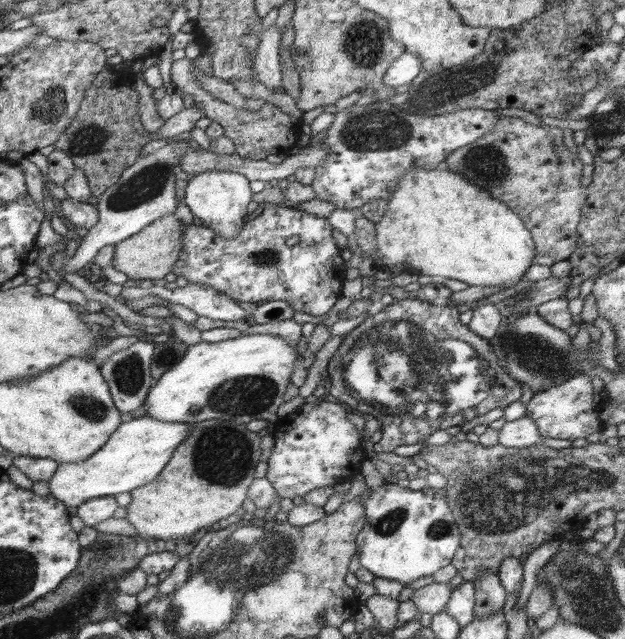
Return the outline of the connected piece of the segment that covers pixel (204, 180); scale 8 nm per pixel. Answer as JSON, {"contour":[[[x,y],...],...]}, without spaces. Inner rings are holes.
{"contour":[[[212,170],[202,172],[198,175],[192,175],[187,186],[185,186],[185,204],[189,206],[193,216],[197,216],[199,220],[203,221],[203,226],[211,228],[218,232],[218,235],[229,239],[229,237],[235,237],[243,229],[243,216],[249,211],[249,204],[253,200],[253,192],[249,188],[249,180],[243,173]]]}

